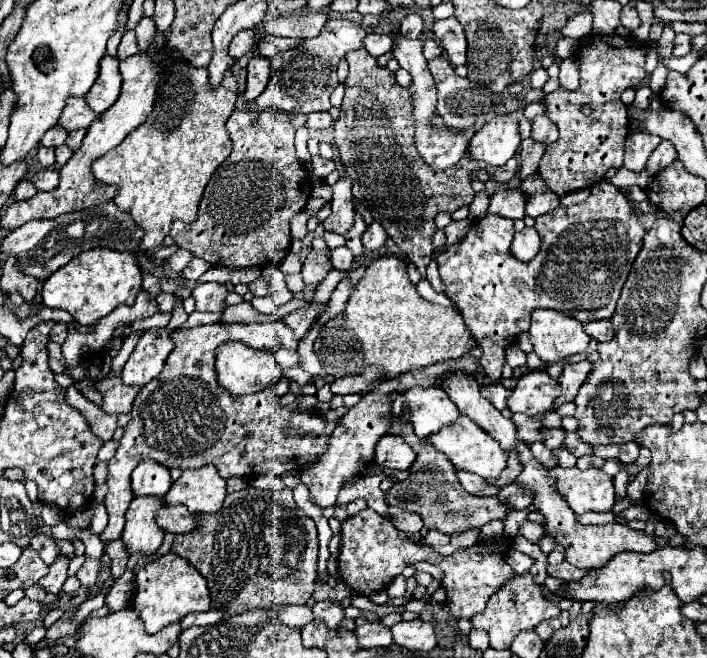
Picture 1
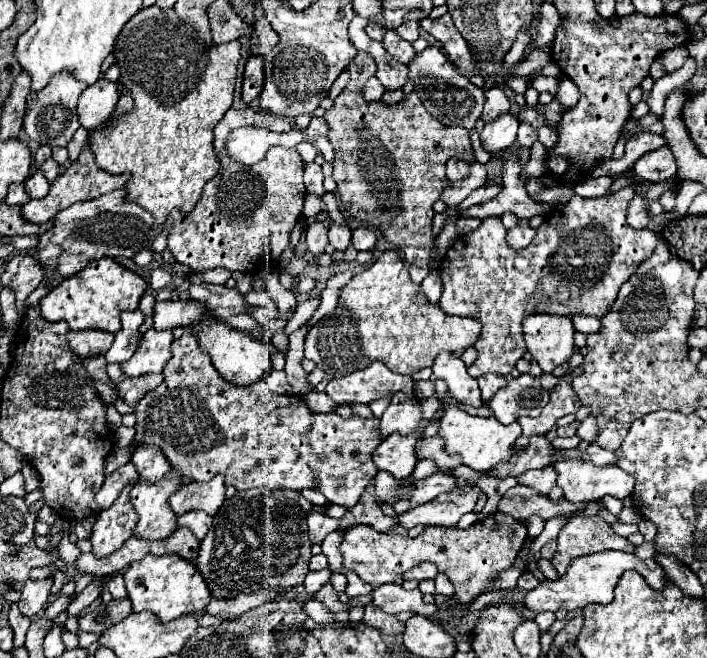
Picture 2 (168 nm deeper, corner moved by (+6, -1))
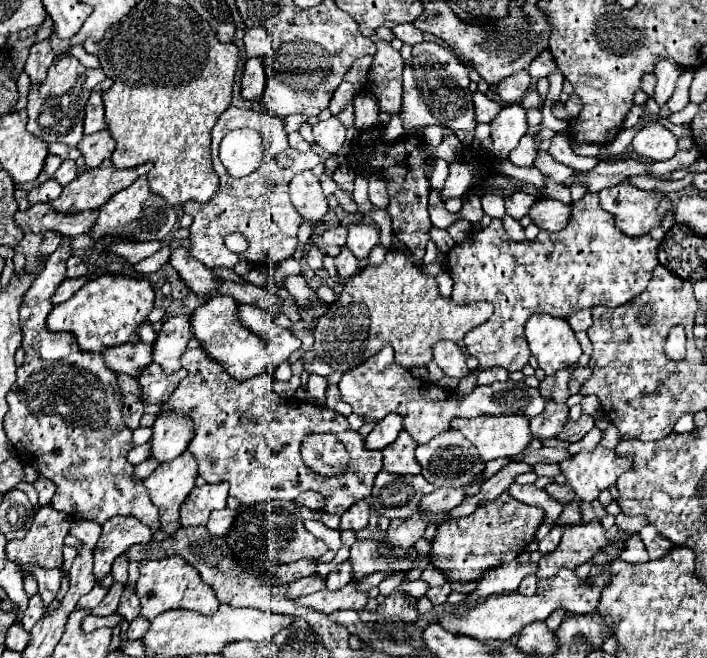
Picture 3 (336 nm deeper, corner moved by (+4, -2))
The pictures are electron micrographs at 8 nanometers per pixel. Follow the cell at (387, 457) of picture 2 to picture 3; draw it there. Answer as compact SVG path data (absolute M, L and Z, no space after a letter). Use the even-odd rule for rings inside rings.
M401 430L397 440L383 448L383 468L391 474L419 474L421 468L415 460L415 448L417 442Z

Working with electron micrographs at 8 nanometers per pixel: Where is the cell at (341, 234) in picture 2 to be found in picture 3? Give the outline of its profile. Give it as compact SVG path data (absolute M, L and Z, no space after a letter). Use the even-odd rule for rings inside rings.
M343 248L341 254L335 258L335 266L337 266L337 274L341 278L351 278L357 274L357 260L355 260L355 256L351 256L351 252L347 248Z

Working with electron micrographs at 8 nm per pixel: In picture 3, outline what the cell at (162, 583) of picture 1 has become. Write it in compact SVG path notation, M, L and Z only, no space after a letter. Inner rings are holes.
M169 556L165 560L143 560L141 566L141 578L137 582L137 596L141 600L141 616L147 620L153 620L157 614L175 610L175 608L185 608L185 610L195 610L201 614L213 614L219 608L219 600L215 596L215 590L207 584L203 584L201 576L187 564L181 556Z

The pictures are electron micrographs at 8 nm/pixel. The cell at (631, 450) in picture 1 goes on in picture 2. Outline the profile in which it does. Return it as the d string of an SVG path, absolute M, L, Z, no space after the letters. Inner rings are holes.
M589 443L587 451L581 455L581 459L591 461L593 465L599 465L599 467L617 465L617 455L615 455L615 451L605 451L605 449L601 449L597 443Z

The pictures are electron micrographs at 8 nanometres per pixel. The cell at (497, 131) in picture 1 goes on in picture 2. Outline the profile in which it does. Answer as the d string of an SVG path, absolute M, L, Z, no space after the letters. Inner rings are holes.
M505 113L505 115L497 117L495 121L487 123L481 131L483 149L487 153L507 151L517 139L517 127L519 127L519 121L511 113Z

